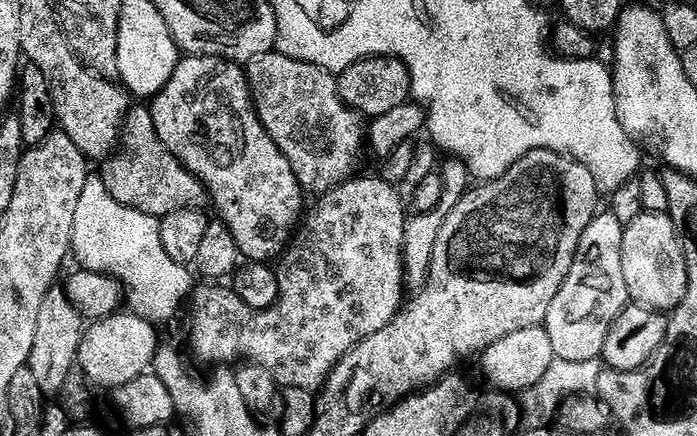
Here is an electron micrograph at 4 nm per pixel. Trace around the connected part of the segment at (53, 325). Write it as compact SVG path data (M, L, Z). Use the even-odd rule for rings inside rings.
M53 286L42 300L39 307L38 328L35 331L34 350L28 359L27 368L32 371L45 397L55 397L62 390L62 382L77 367L80 359L80 347L86 331L84 317L74 310L70 298L63 287Z

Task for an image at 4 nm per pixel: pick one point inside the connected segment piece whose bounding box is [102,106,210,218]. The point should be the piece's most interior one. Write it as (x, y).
(141, 173)

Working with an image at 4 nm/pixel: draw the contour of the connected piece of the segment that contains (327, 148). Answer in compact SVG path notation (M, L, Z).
M273 50L266 54L258 54L248 61L246 75L248 90L252 94L252 103L256 109L256 115L260 117L260 124L268 131L278 150L282 150L286 162L290 162L301 189L309 193L312 191L316 192L315 194L323 194L349 179L348 166L360 140L362 144L362 128L360 132L362 120L341 100L336 90L333 73L324 72L318 66L298 62L294 58L286 58L282 53Z

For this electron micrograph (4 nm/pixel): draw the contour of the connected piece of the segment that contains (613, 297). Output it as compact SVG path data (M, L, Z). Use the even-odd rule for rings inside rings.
M610 210L601 211L590 222L590 226L586 226L578 242L570 274L566 274L562 290L558 290L558 298L550 302L546 327L556 359L576 363L595 361L603 353L610 326L628 307L630 297L626 290L626 278L622 278L625 227Z

